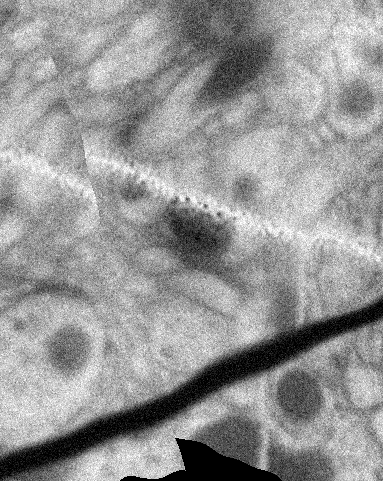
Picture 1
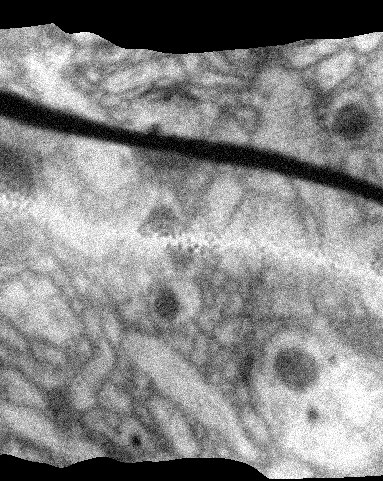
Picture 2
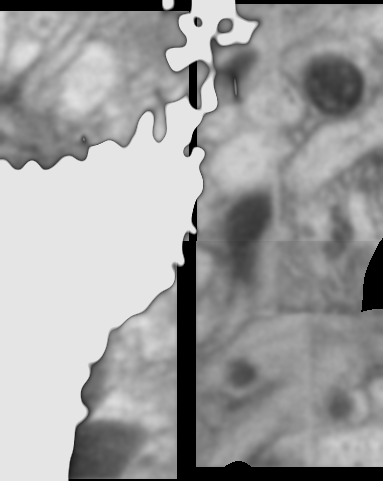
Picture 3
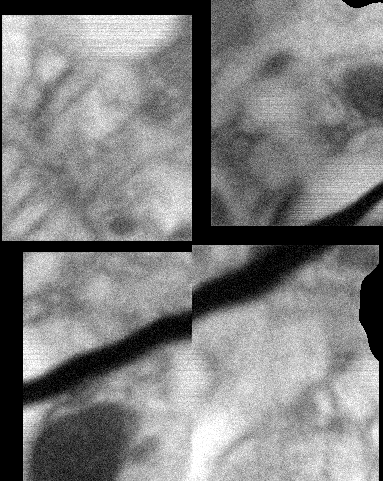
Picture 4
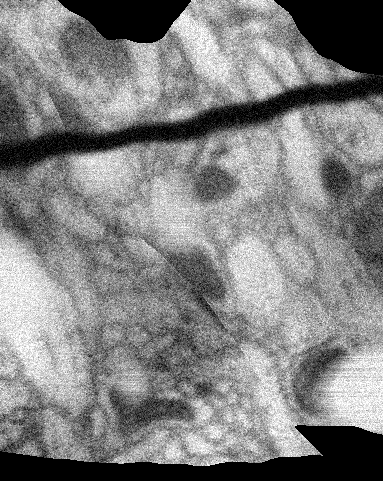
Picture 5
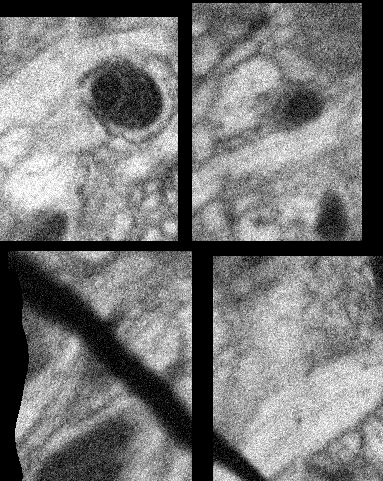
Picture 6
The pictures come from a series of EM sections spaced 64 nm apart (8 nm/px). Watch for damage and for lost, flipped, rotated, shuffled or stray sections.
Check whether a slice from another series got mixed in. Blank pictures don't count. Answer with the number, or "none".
none

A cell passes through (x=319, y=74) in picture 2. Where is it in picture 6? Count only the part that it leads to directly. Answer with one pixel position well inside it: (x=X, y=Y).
(x=381, y=446)

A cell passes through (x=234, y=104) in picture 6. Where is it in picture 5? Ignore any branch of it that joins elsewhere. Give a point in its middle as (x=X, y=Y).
(x=353, y=123)

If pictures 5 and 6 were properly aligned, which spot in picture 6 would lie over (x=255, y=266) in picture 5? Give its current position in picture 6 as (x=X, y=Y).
(x=29, y=186)

